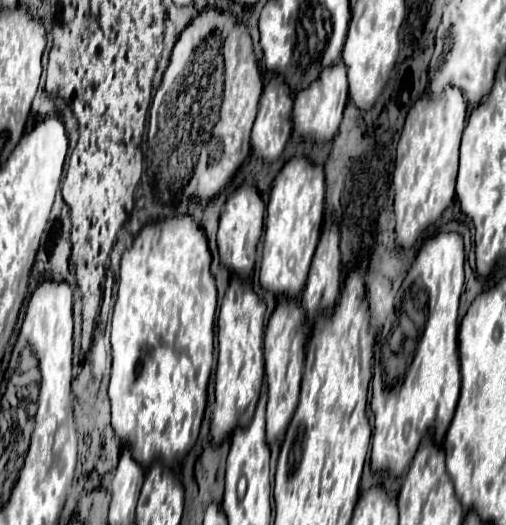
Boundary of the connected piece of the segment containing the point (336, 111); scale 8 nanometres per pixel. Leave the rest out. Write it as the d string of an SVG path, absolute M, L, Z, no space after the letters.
M338 59L334 65L324 67L320 77L316 81L312 81L306 89L296 93L294 99L294 133L306 139L312 139L316 143L324 143L330 141L340 125L342 119L342 111L344 105L348 101L348 81L346 81L346 65L342 63L342 59Z

